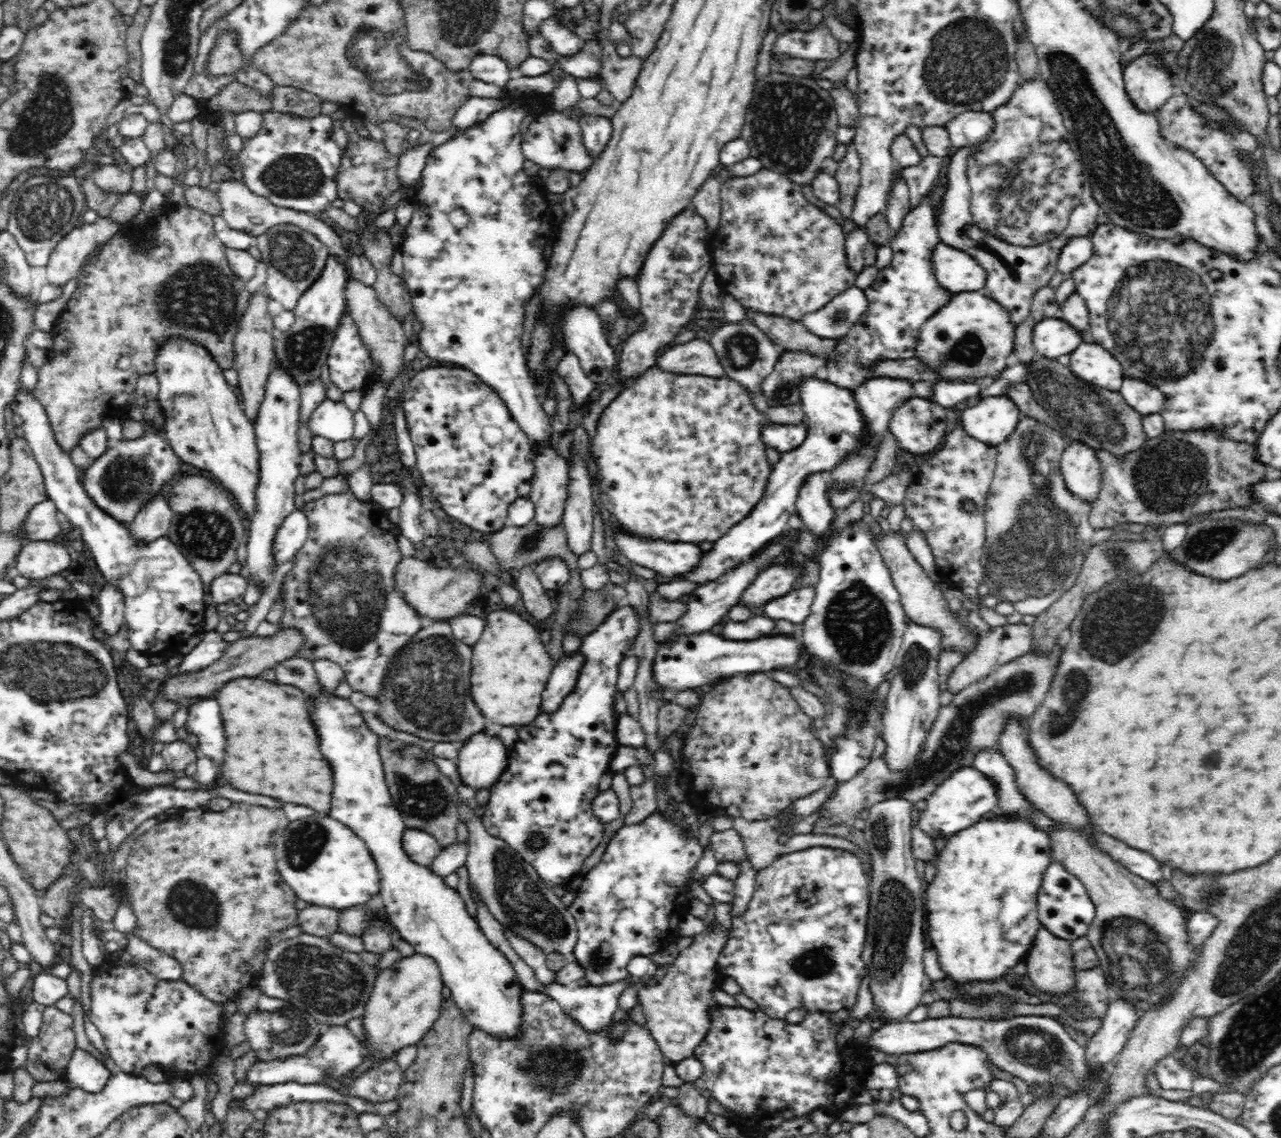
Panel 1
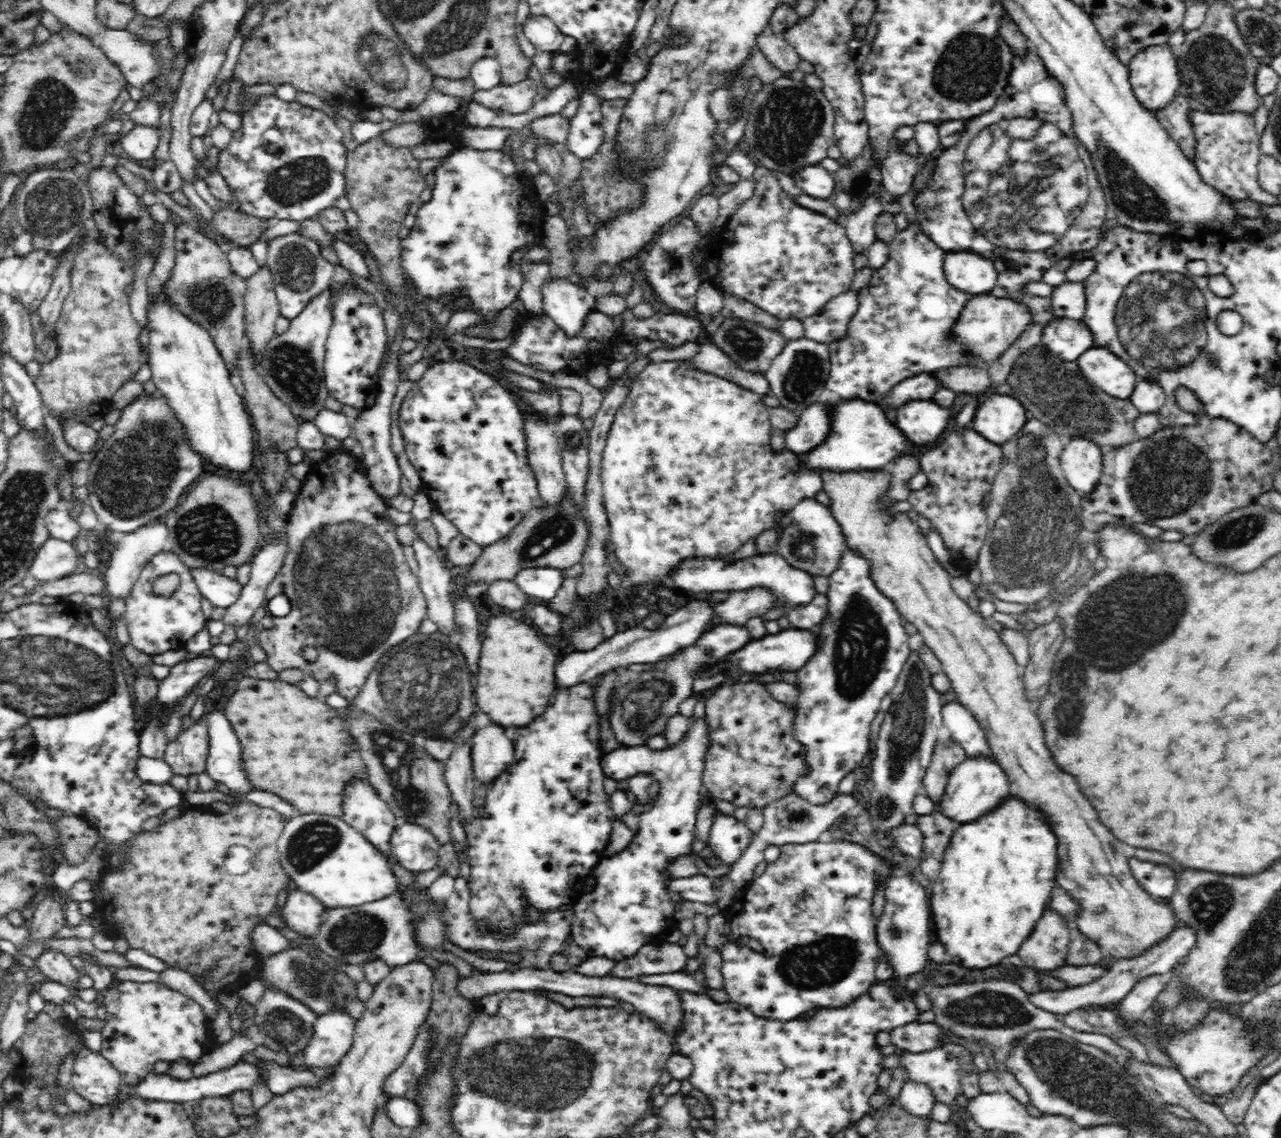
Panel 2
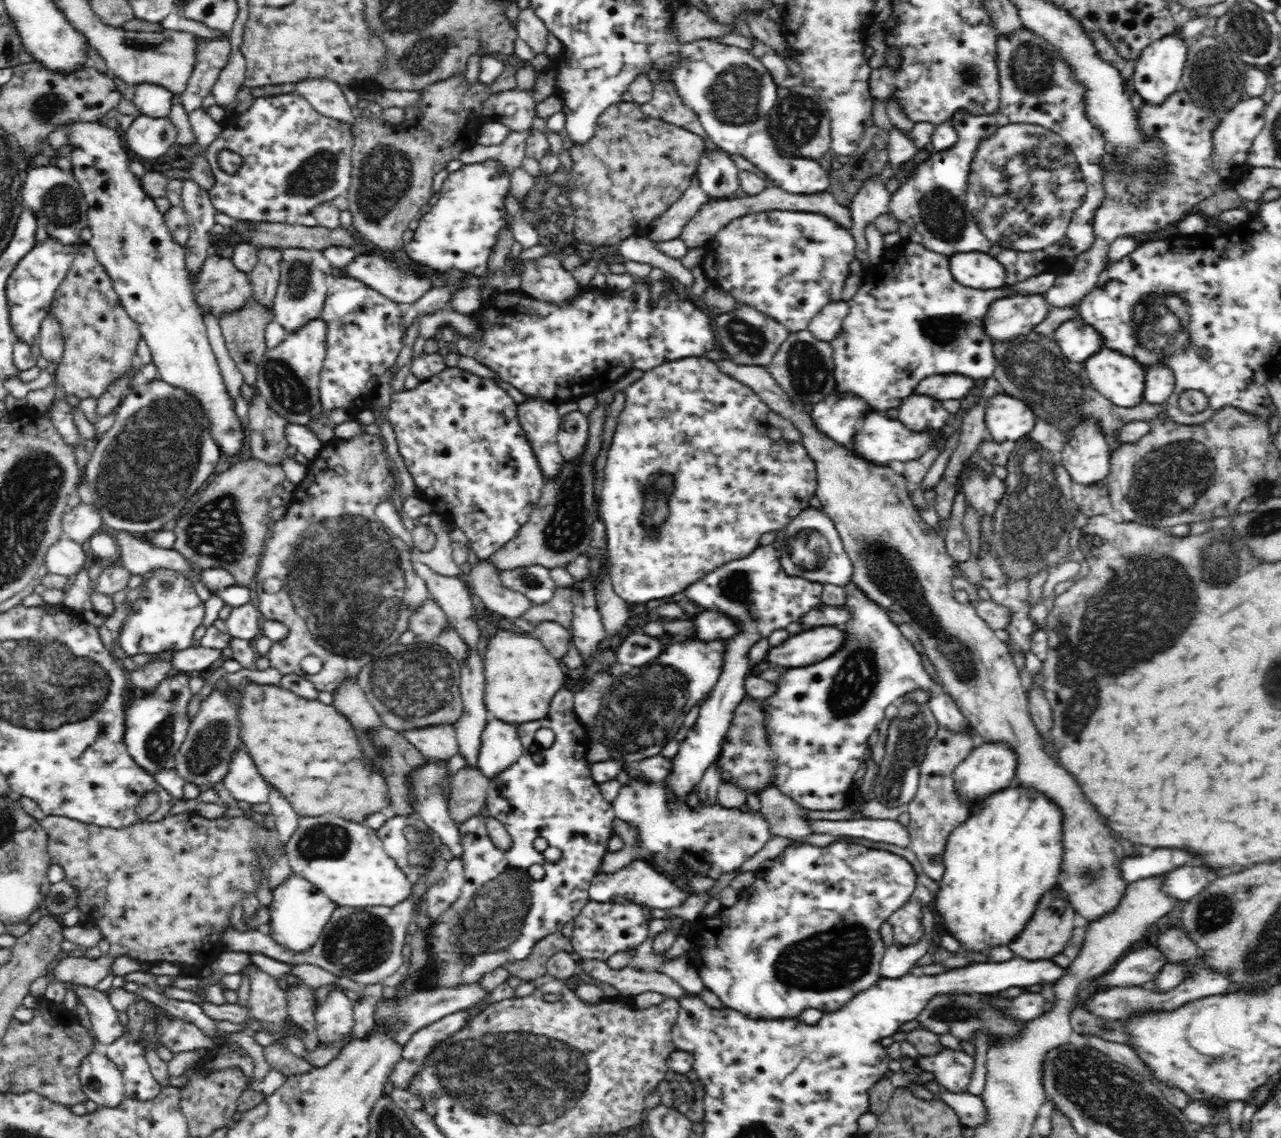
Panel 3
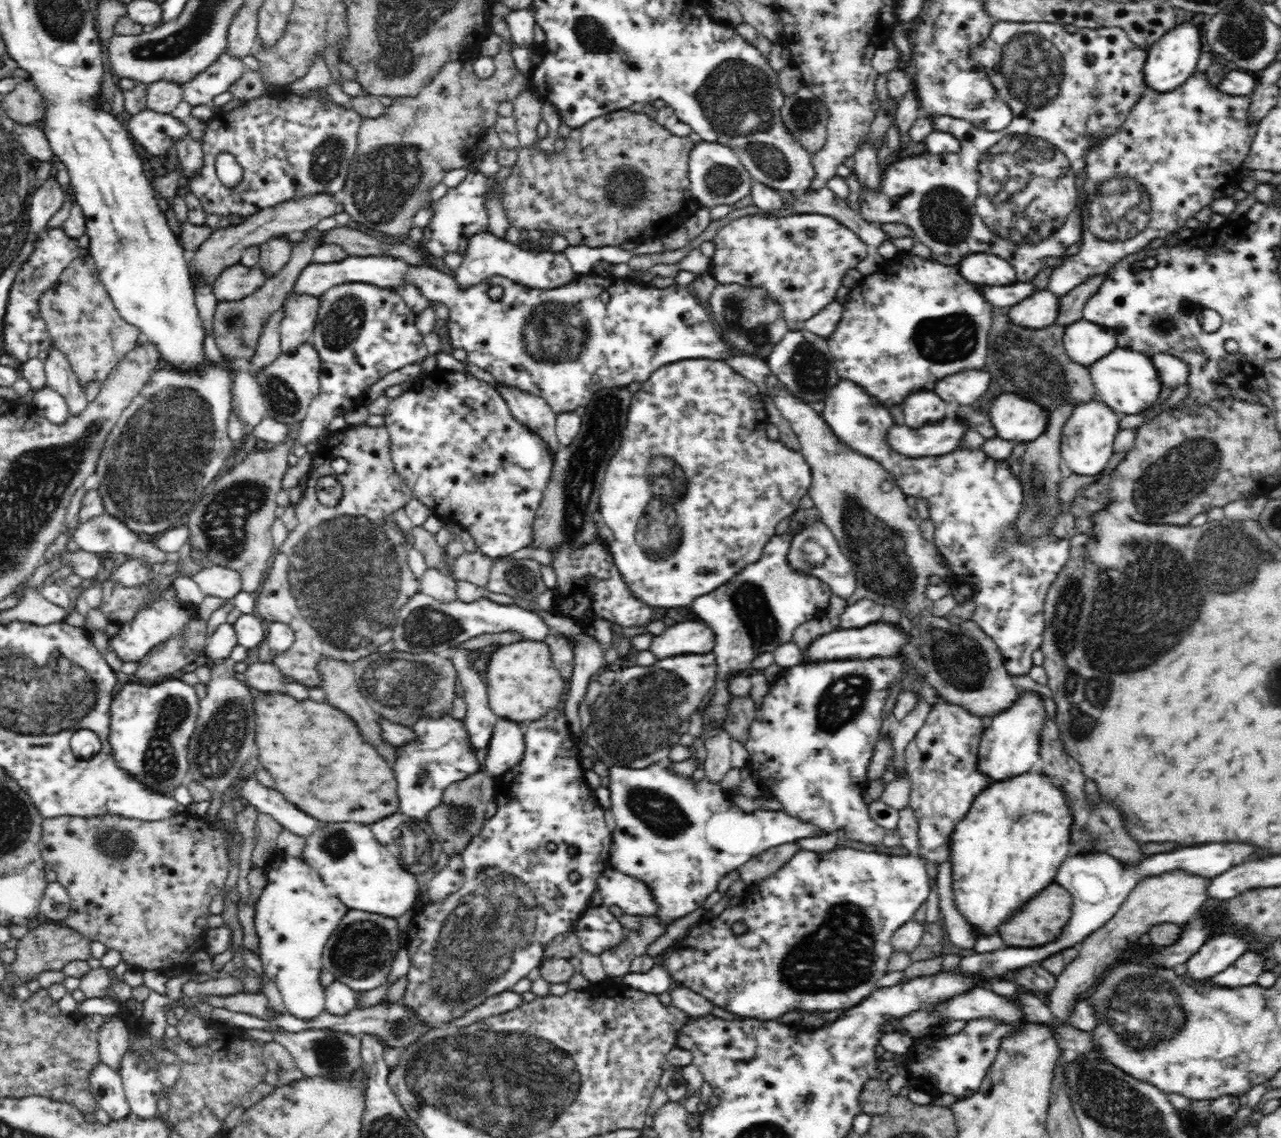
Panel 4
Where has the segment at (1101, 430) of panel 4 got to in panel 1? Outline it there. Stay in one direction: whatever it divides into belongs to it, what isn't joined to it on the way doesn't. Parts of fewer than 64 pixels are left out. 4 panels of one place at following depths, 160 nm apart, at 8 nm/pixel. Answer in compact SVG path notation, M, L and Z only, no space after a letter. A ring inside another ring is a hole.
M1071 441L1061 454L1060 472L1067 490L1076 499L1092 503L1103 486L1103 473L1096 451L1081 441Z

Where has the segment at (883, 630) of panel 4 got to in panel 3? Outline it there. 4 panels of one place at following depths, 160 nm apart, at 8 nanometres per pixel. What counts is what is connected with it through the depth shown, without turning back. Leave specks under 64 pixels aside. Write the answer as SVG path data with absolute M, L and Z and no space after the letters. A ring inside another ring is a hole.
M832 626L814 627L814 630L791 636L776 648L768 650L765 666L796 668L814 664L834 653L842 642L838 642L838 628Z

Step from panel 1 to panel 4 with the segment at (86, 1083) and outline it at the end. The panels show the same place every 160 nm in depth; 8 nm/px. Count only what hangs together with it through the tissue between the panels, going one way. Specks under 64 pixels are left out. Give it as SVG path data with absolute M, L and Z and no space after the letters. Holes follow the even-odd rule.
M98 1062L88 1076L89 1092L97 1107L109 1117L123 1120L131 1109L123 1089L123 1080L119 1071Z

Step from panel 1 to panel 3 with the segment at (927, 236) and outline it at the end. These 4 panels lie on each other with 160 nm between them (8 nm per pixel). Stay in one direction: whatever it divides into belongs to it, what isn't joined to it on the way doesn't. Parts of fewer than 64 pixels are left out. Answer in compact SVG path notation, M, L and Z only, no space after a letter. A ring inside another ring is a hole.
M906 242L898 262L884 262L882 276L868 283L847 303L848 314L840 334L829 344L833 348L835 392L864 399L872 410L884 412L898 408L902 400L912 396L920 380L932 374L964 374L970 378L986 378L995 369L994 344L983 332L982 320L991 301L1006 297L1010 286L982 291L963 287L950 272L950 259L932 252L924 244Z

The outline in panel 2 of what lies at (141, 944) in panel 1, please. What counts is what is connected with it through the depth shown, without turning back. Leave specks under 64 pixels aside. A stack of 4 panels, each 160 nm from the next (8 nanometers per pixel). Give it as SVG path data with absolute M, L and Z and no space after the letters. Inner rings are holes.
M169 966L160 974L160 982L166 984L168 988L184 993L188 998L193 998L198 1005L202 1006L202 1010L205 1010L211 1020L218 1018L220 1004L215 1004L214 1000L207 995L203 985L184 969Z

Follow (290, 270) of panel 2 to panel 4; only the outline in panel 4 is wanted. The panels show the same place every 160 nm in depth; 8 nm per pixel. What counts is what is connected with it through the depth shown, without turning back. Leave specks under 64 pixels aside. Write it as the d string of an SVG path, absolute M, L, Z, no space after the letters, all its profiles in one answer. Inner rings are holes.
M292 290L283 305L285 315L279 325L281 352L293 351L303 341L311 341L321 308L321 298Z

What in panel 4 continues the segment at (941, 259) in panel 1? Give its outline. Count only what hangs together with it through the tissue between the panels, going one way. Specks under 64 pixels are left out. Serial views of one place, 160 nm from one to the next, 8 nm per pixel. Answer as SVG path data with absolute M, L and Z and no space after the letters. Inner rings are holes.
M971 253L959 261L958 272L968 283L978 287L1016 284L1014 268L999 256L988 253Z

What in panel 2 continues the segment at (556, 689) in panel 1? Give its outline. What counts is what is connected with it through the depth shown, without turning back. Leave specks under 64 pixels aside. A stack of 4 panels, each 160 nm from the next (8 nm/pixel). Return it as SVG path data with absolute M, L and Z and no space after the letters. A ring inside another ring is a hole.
M686 601L686 604L679 607L665 619L665 622L658 629L645 629L644 627L631 627L625 632L618 632L612 638L603 640L596 648L580 652L574 651L567 655L560 656L558 668L556 668L556 678L564 687L573 687L582 681L594 680L595 676L601 676L603 672L615 670L620 666L630 666L630 664L644 665L646 663L656 663L666 660L677 650L686 648L702 638L706 631L706 626L714 618L714 607L718 603L706 601Z

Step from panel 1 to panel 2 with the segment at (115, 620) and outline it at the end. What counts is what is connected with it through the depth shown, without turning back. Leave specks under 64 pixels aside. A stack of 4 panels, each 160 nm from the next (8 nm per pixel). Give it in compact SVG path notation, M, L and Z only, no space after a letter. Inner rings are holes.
M159 520L143 525L141 528L124 534L115 543L115 550L111 560L108 562L108 570L105 572L106 590L110 600L114 597L128 599L136 582L143 578L145 566L148 562L164 549L169 547L169 528Z

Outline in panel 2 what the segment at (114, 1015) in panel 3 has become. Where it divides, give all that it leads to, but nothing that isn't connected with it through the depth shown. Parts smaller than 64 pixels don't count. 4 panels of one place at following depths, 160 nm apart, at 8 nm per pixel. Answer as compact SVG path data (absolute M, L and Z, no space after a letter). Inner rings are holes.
M44 950L35 961L36 969L40 970L50 981L62 983L70 991L78 993L77 983L81 978L72 966L69 957L56 950Z

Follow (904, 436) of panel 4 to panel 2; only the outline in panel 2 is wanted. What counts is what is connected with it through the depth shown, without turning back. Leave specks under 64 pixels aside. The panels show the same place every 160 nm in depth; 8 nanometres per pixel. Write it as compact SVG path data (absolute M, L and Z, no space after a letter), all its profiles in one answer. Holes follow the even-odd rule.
M843 397L835 405L826 402L825 406L829 418L826 437L810 452L799 456L801 468L814 471L879 470L908 452L908 443L902 431L894 428L894 424L876 403L857 397Z

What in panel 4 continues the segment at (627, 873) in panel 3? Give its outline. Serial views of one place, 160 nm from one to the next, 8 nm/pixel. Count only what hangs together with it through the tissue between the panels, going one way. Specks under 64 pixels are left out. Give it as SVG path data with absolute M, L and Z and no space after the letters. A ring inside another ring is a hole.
M610 866L598 876L597 888L605 908L618 906L625 914L641 917L652 917L657 911L655 896L643 880L622 874Z

